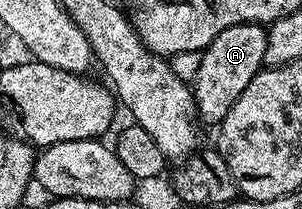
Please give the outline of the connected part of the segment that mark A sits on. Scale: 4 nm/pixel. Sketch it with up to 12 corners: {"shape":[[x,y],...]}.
{"shape":[[233,25],[201,50],[197,120],[221,123],[263,69],[265,25]]}

